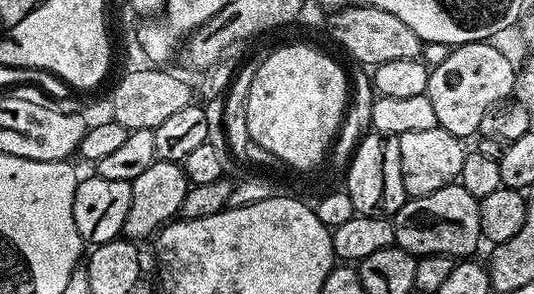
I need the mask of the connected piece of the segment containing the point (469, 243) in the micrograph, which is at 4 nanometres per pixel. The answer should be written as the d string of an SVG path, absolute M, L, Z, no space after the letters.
M458 183L438 187L430 195L409 197L403 207L391 218L394 227L394 242L413 257L419 259L426 255L446 255L453 259L468 259L479 245L480 236L480 202L470 195L466 187Z

